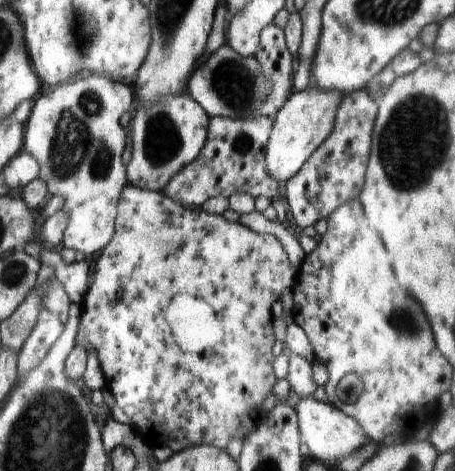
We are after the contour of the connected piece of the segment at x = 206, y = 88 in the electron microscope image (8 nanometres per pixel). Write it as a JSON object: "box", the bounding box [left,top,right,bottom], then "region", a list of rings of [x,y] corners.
{"box":[187,44,271,119],"region":[[[227,44],[214,51],[211,57],[199,69],[196,69],[189,80],[187,89],[192,98],[208,112],[210,118],[237,119],[253,117],[251,113],[263,105],[269,91],[271,91],[269,74],[261,69],[255,56],[243,57],[243,55],[235,53]]]}

